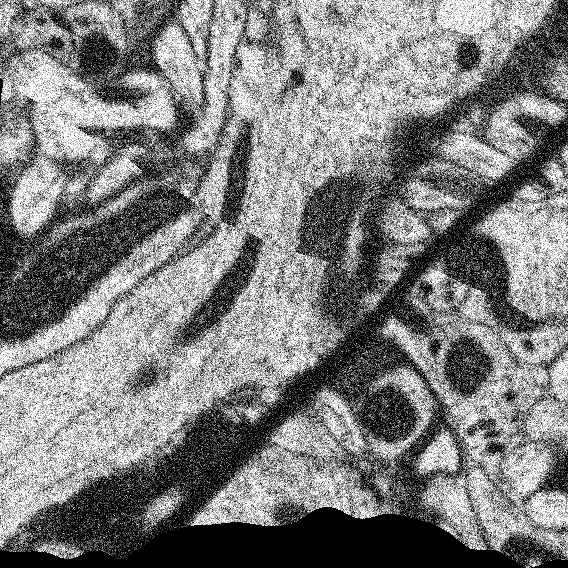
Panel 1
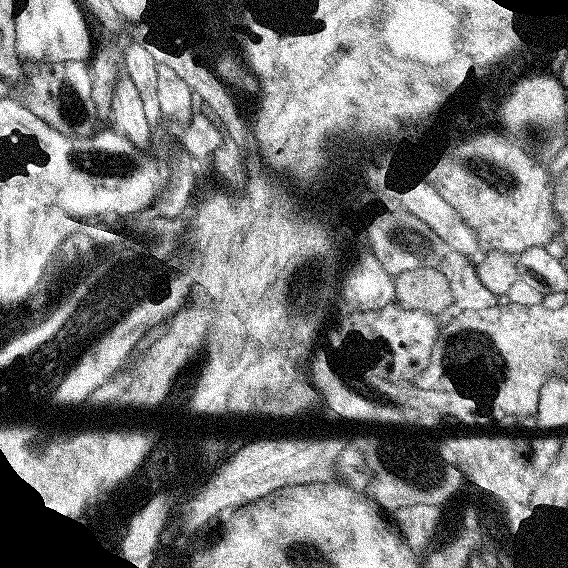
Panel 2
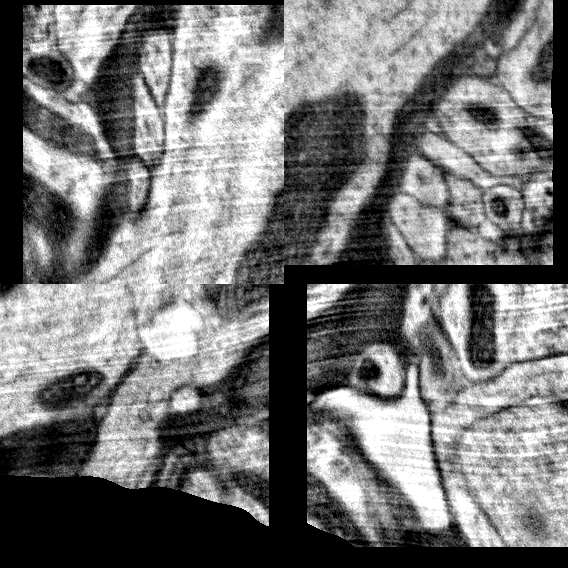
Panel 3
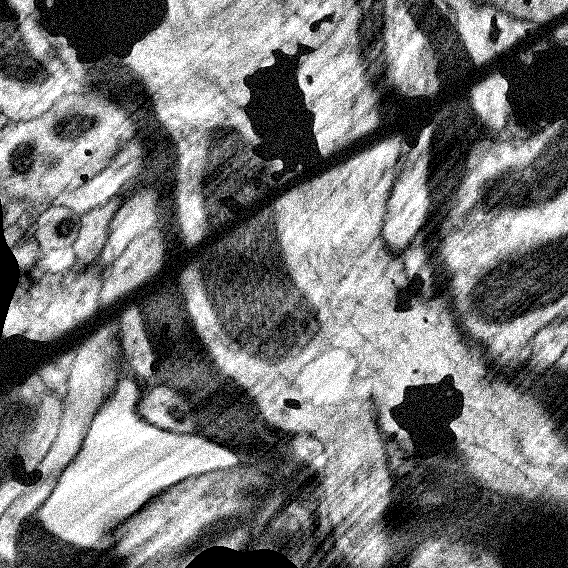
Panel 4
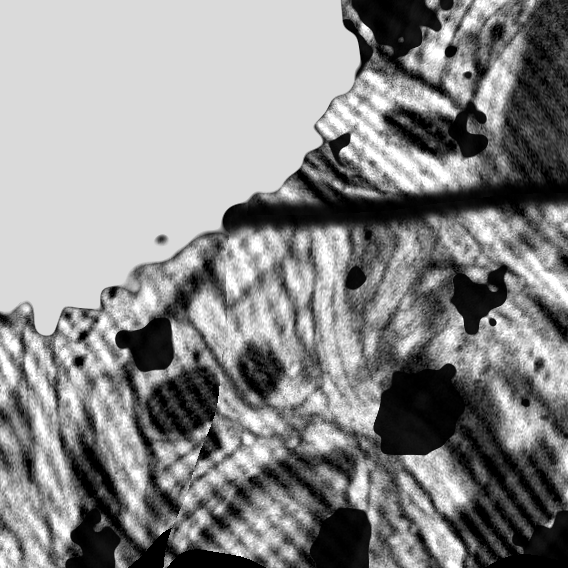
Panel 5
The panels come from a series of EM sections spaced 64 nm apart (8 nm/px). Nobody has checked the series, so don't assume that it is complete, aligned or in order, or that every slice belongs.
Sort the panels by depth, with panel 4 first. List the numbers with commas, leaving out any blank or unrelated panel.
4, 3, 1, 2, 5

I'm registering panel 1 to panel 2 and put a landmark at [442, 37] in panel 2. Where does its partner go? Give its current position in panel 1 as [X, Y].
[482, 8]

